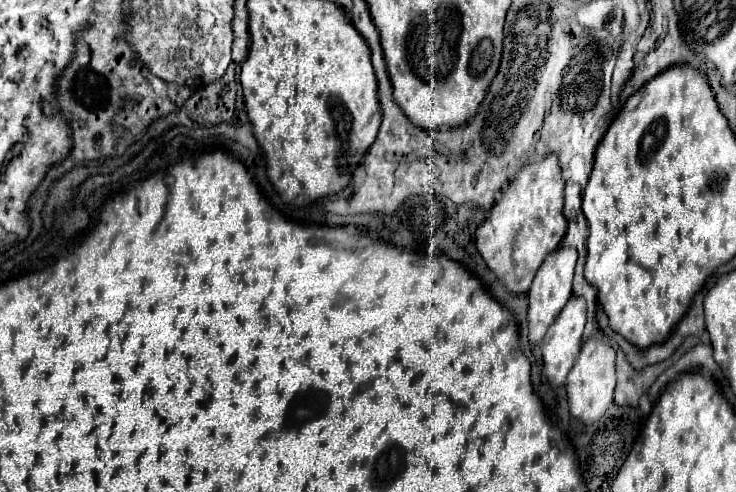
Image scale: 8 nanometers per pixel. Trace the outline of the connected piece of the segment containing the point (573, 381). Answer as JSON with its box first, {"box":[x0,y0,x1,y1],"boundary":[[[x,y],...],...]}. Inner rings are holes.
{"box":[566,338,616,424],"boundary":[[[590,338],[584,342],[576,364],[572,366],[568,380],[566,380],[566,394],[568,394],[568,408],[570,414],[586,424],[604,416],[608,406],[612,404],[612,394],[616,388],[616,352],[610,344]]]}

